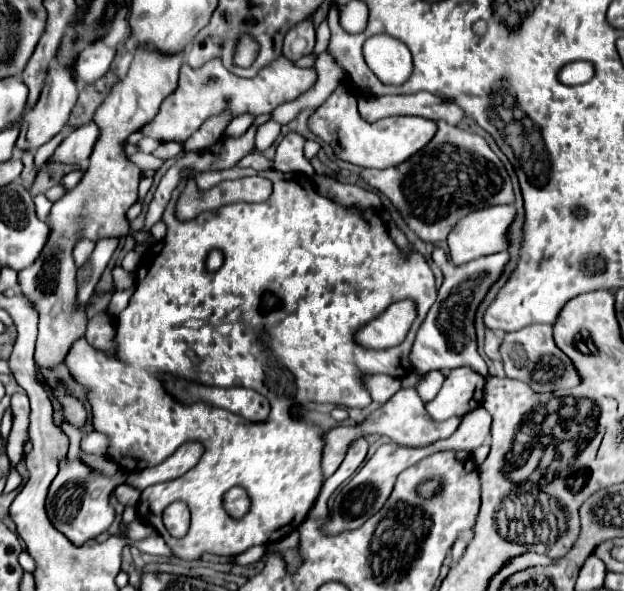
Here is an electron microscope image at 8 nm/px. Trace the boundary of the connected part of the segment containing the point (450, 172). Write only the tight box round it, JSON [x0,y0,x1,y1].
[362,121,514,243]

